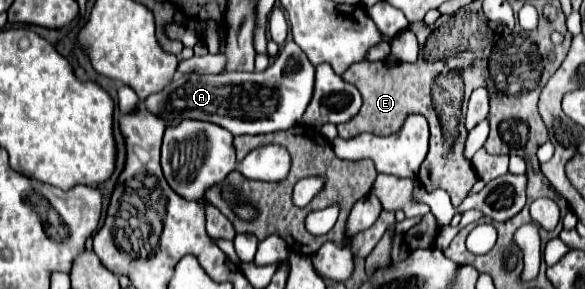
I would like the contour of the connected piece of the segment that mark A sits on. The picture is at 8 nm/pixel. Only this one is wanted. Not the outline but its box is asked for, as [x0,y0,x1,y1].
[143,41,315,135]

